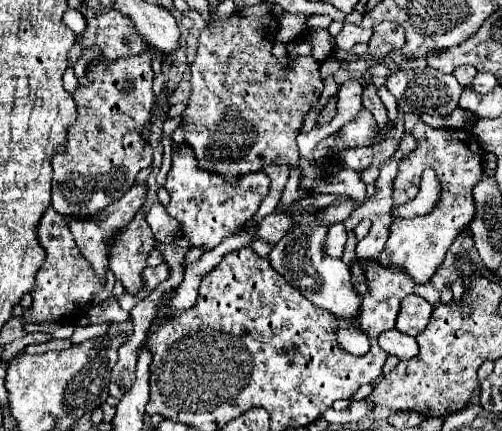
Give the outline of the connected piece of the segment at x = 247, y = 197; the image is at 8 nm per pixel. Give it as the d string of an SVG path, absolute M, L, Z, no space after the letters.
M182 146L172 158L168 186L164 188L170 192L170 204L166 210L182 224L184 236L190 238L192 246L202 246L204 250L210 250L212 246L218 246L226 236L240 230L244 222L248 222L256 214L260 202L268 194L270 178L264 172L254 172L242 176L236 188L230 188L218 174L200 170L194 158L194 150L190 146Z

